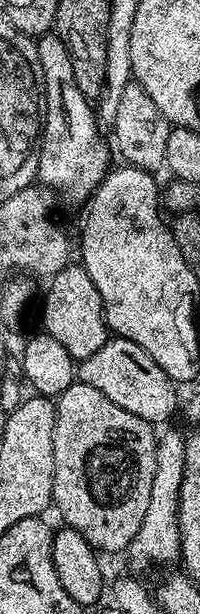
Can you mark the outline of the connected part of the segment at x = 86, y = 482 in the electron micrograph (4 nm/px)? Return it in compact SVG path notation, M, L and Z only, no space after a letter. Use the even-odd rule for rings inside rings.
M75 381L55 399L56 423L54 424L54 510L64 517L64 526L82 532L84 539L98 552L112 554L115 550L127 551L132 545L138 528L150 505L150 484L154 481L156 467L156 440L153 423L118 408L114 400L102 396L98 388Z

